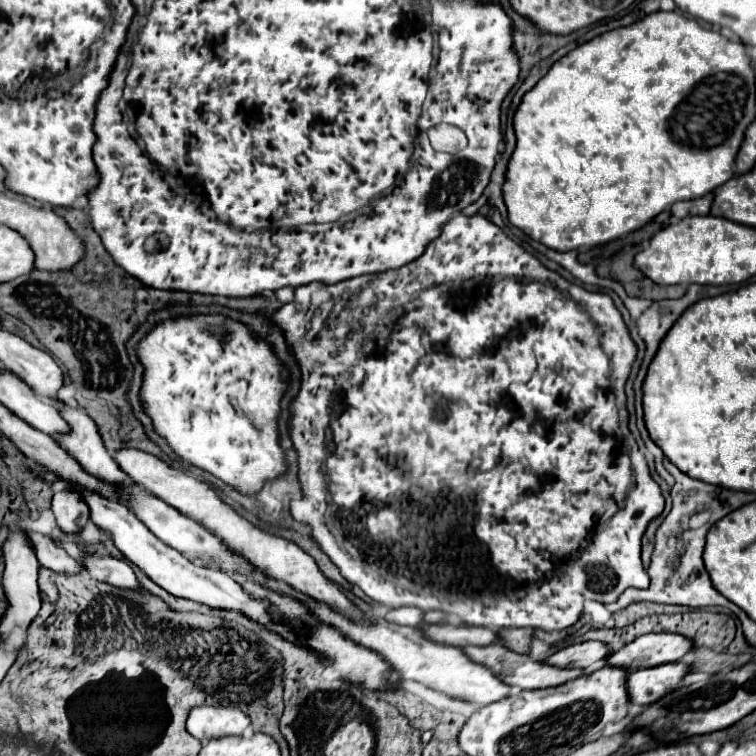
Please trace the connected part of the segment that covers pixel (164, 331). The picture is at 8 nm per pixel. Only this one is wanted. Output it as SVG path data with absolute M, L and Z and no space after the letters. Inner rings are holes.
M222 315L180 317L156 325L138 345L138 355L146 369L142 385L144 409L178 457L224 483L232 483L244 495L256 495L266 479L274 479L286 471L284 451L278 445L278 417L289 374L266 341L256 341L240 321Z

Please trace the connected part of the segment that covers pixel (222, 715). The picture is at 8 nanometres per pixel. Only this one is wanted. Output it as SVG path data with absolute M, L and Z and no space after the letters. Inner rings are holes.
M192 707L188 713L186 729L196 739L214 739L224 735L244 735L250 725L250 719L246 713L234 707Z

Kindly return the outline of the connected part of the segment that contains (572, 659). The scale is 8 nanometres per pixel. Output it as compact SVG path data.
M586 641L586 643L576 643L570 647L560 649L558 653L550 655L546 659L548 665L558 665L564 669L588 669L592 665L598 665L600 661L610 655L610 647L600 641Z

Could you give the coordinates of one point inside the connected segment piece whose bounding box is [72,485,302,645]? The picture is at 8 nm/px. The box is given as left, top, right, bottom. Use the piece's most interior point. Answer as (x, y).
(170, 569)

